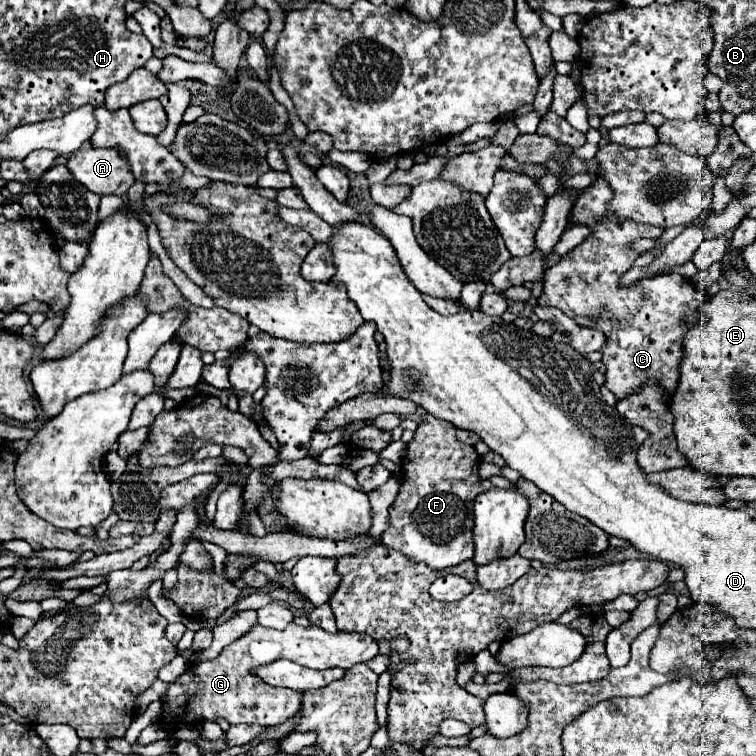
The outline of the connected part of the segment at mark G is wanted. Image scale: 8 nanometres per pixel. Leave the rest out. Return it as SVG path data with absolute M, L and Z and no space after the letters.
M294 622L288 624L286 630L262 628L258 624L240 640L226 646L218 658L202 664L192 664L178 680L170 682L170 690L162 708L162 718L166 720L168 728L172 728L174 722L182 724L194 724L204 720L214 722L218 716L226 718L230 724L278 726L298 712L300 708L298 700L290 700L290 704L262 704L262 700L274 698L280 692L276 688L266 686L258 676L250 674L252 668L284 658L316 670L327 668L348 670L358 662L372 660L374 656L378 656L378 644L366 634L354 634L354 632L330 634L318 626L304 628Z

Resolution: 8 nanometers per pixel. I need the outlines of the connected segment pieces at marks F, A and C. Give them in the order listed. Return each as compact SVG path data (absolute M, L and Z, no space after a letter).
M424 414L402 460L400 492L388 508L390 526L382 532L382 544L402 552L414 562L426 562L434 570L472 560L472 508L474 498L484 492L478 464L480 456L472 446L456 438L454 424Z
M118 148L78 150L68 158L66 166L80 184L100 196L124 196L134 184L130 164L126 164Z
M596 178L590 188L586 188L580 198L576 200L576 206L572 208L570 222L572 224L584 224L592 230L592 236L588 236L582 244L578 244L572 252L568 252L556 266L552 266L544 274L544 292L538 298L540 306L554 306L562 310L566 316L574 318L578 314L592 318L590 328L598 328L600 332L606 332L606 348L602 348L602 362L606 366L606 386L614 392L616 398L626 398L634 392L638 392L646 380L654 380L664 388L664 400L668 402L678 388L680 378L680 362L684 358L682 350L682 338L692 328L692 324L702 324L702 304L708 298L708 294L698 288L690 278L684 278L680 274L662 274L654 278L644 278L640 282L622 286L620 278L632 268L634 260L638 258L638 252L630 248L630 244L638 238L660 238L664 228L654 228L646 224L638 224L636 220L610 220L604 216L606 204L610 204L610 196L614 196L614 190L606 180Z

